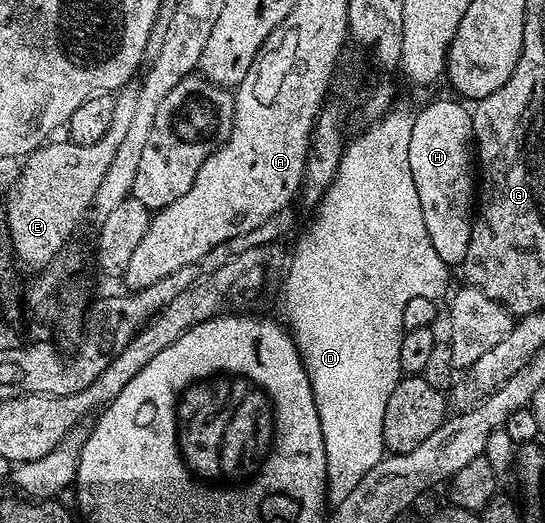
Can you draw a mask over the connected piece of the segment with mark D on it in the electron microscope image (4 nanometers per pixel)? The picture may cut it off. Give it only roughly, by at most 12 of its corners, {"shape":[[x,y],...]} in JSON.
{"shape":[[394,106],[283,281],[327,505],[385,456],[409,299],[440,300]]}

